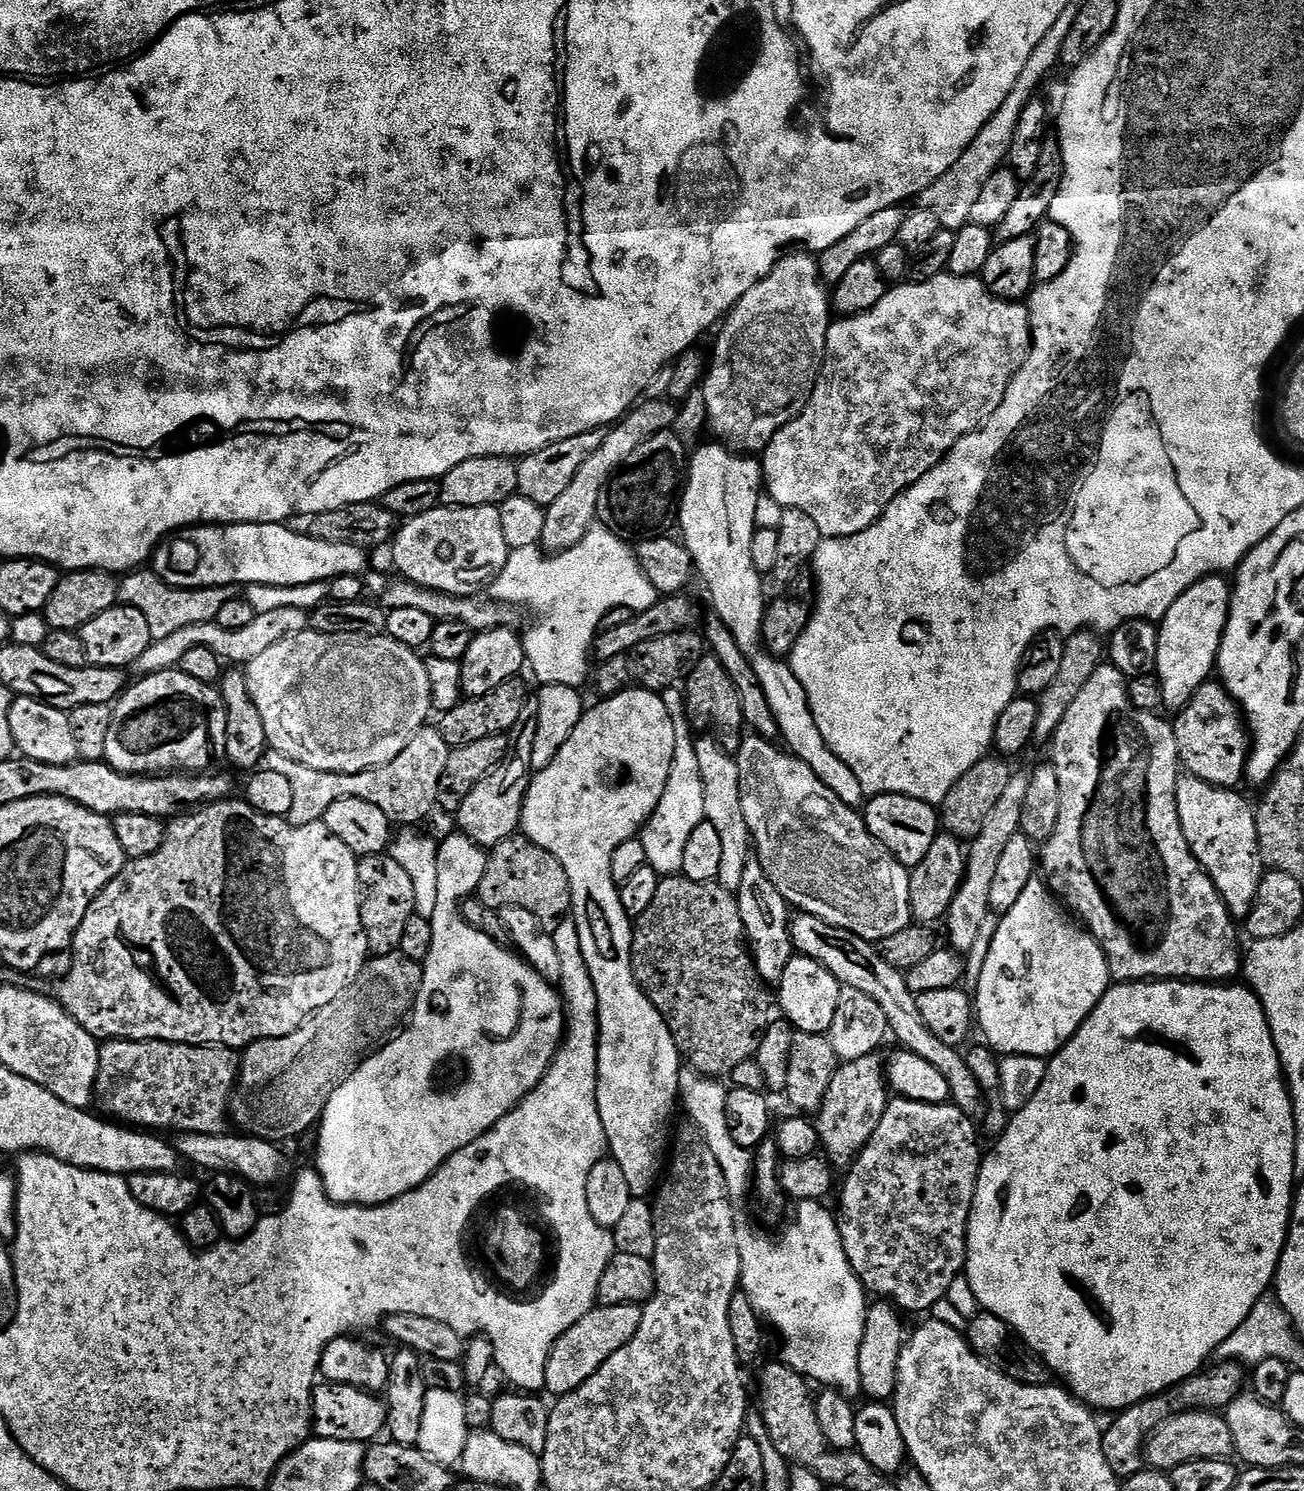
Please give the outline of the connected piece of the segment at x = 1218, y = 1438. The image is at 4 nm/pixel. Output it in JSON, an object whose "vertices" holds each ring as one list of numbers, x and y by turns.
{"vertices":[[1185,1410,1158,1426,1145,1444,1145,1461,1155,1471,1171,1472,1194,1460,1225,1460,1235,1453,1230,1426,1223,1415,1212,1410]]}

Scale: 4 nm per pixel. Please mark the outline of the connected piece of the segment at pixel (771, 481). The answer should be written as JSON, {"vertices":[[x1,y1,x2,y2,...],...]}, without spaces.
{"vertices":[[945,274,930,278,930,282,901,282,889,287,878,306,857,316,836,318,829,323,824,364,820,368,818,382,810,394,810,402,806,402,804,409,786,426,782,426,778,434,774,434,774,438,763,450,762,467,766,492,784,509,793,508,810,514,810,518,814,518,814,523,818,526,821,537,833,540,866,530,882,515,886,506,890,506,890,502,898,498,898,494,914,486,914,482,918,482,922,474,934,470,934,466,938,466,938,462,944,460,944,455,962,437,984,427,994,410,1002,406,1002,398,1006,398,1010,382,1016,377,1018,370,1022,370,1031,350,1032,323,1027,307,1023,303,995,296,979,276]]}

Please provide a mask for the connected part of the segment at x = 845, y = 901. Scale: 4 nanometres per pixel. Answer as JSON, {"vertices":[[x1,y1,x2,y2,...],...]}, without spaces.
{"vertices":[[745,735,741,739,740,748,734,755,742,782,742,812,746,814,746,826,752,835,755,857,759,860,762,868,766,870,770,882,774,882,774,886,778,886,778,890,793,909,814,914,818,918,830,922,830,926,850,930,864,940,873,942,879,942,882,938,890,938,890,934,898,934,898,930,906,930,914,923,910,906,909,869,903,868,890,854,890,850,886,850,886,846,882,846,874,839,866,826,863,815,857,809,846,806,846,802,842,802,842,798,838,798,838,794,834,794,834,790,830,790,830,786,826,786,820,781,818,774,814,774,814,770,810,770,810,766,806,766,806,762,802,762,797,756,781,747,779,743,770,741,765,736]]}

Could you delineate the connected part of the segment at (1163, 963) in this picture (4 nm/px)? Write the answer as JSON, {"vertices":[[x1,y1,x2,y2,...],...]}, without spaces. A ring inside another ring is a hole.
{"vertices":[[1105,662,1098,666,1098,670,1094,670,1090,682,1086,682,1086,687,1079,692,1078,698,1074,698,1066,718,1062,718,1062,726,1058,726,1050,741,1052,747,1050,762,1058,770,1062,807,1058,810,1058,826,1054,826,1054,834,1042,844,1042,876,1053,893,1083,921,1092,937,1102,946,1102,950,1108,956,1108,975,1113,981,1228,982,1241,975,1242,948,1240,952,1240,944,1236,941,1236,928,1232,925,1234,923,1232,913,1218,894,1212,879,1205,874,1202,865,1194,858,1182,834,1176,805,1176,781,1181,775,1182,765,1172,724,1164,721,1162,717,1163,715,1154,712,1138,710,1134,702,1130,702,1128,680,1112,663]]}

